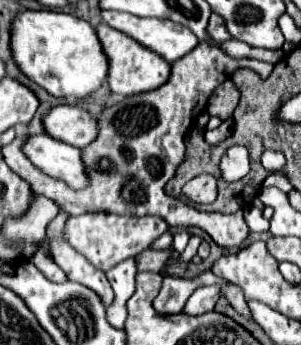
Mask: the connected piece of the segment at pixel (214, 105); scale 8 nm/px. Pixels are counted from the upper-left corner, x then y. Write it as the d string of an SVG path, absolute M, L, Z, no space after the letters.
M227 79L227 81L225 81L221 87L217 87L217 91L211 95L207 111L209 111L209 115L215 115L215 117L219 117L219 119L225 121L225 119L229 119L229 117L233 115L237 103L239 103L239 91L237 91L235 83L233 83L231 79Z

